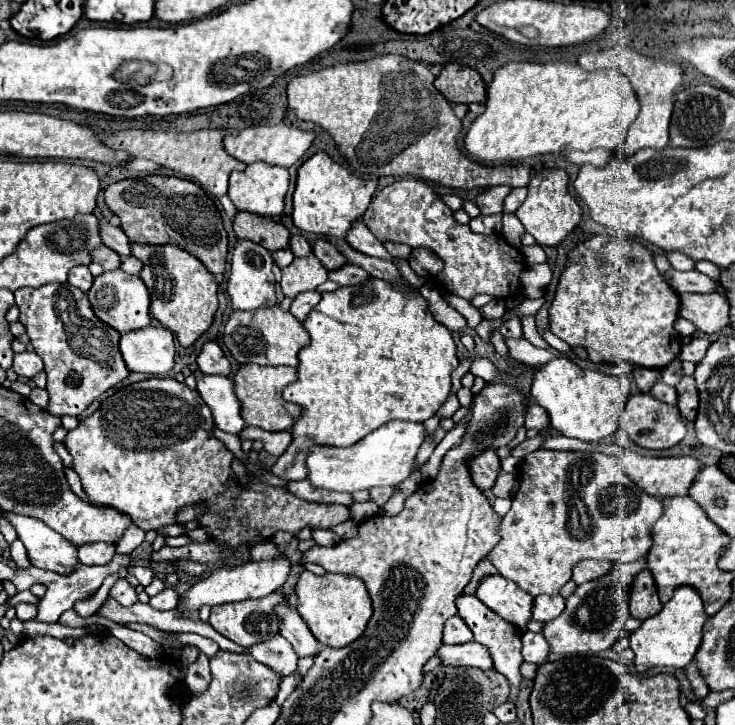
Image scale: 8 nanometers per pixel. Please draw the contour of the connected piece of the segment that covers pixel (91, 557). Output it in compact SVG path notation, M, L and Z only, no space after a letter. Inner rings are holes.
M85 543L77 547L77 555L81 563L87 565L103 565L109 563L111 557L115 555L115 545L109 543Z

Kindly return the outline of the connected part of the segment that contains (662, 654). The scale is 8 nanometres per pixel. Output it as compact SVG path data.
M691 585L675 589L671 601L667 601L655 617L643 621L641 627L629 635L631 649L635 653L637 671L645 673L653 667L687 667L701 645L701 629L705 621L707 613L699 593L695 593Z

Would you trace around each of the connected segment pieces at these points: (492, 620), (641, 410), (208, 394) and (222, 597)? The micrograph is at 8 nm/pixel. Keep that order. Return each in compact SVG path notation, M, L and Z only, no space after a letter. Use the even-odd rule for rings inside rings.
M461 593L457 597L457 613L459 617L467 623L467 627L473 631L473 637L477 643L485 645L493 657L493 665L499 673L503 673L509 681L511 681L511 695L509 695L509 701L515 701L517 697L517 687L521 683L521 663L523 663L523 657L521 657L521 629L507 623L503 617L499 617L495 611L491 611L487 605L483 605L475 595L467 595L467 593Z
M637 393L631 395L625 411L621 415L621 427L625 429L625 433L629 435L631 441L635 441L641 447L647 449L665 449L665 447L673 447L677 445L683 437L685 437L685 421L679 415L679 409L675 405L667 405L655 397L651 397L649 393Z
M203 375L197 379L197 391L213 411L215 425L221 431L237 435L245 427L241 417L241 403L237 401L231 379L219 375Z
M279 559L279 561L259 561L259 563L243 563L237 565L233 569L227 567L219 567L207 575L203 575L191 589L187 589L177 605L179 613L185 611L199 611L201 607L215 607L215 605L223 605L223 603L237 603L237 601L245 601L245 599L261 599L273 591L277 591L289 573L291 563L287 559Z

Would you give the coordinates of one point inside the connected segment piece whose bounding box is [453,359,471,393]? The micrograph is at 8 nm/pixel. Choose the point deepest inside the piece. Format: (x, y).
(464, 367)

